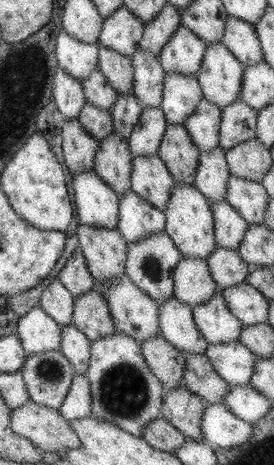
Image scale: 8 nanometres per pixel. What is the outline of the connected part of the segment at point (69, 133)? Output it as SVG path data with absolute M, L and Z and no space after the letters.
M65 119L62 140L65 163L72 176L94 170L99 142L84 129L79 119Z

